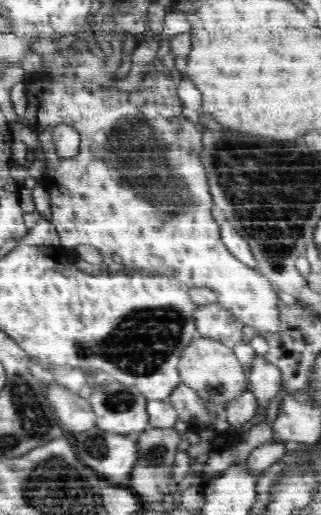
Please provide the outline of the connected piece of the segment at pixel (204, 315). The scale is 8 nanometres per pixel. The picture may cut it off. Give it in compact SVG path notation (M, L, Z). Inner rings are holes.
M218 303L199 306L193 319L202 337L218 340L230 348L240 344L244 325Z

